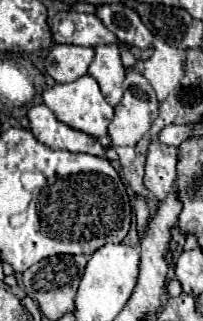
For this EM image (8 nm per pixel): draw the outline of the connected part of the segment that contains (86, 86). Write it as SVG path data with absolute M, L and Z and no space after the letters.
M81 76L79 80L69 82L69 84L55 84L53 88L47 88L43 92L43 104L53 110L59 122L97 138L101 144L107 142L107 126L113 120L113 108L107 104L105 96L101 94L95 78Z

